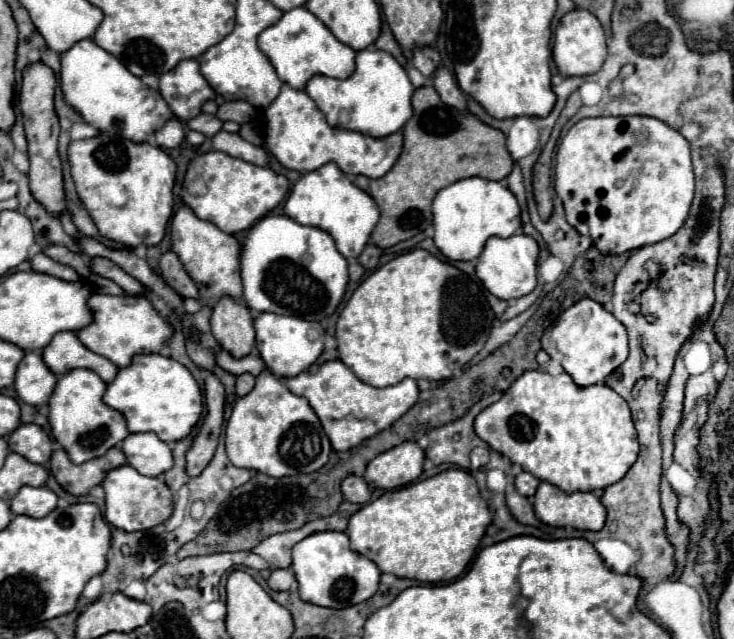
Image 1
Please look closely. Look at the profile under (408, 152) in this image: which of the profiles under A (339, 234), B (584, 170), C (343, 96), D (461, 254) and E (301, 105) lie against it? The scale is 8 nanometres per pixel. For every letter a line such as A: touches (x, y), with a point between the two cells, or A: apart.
A: touches (373, 200)
B: apart
C: touches (412, 109)
D: touches (455, 182)
E: touches (389, 169)

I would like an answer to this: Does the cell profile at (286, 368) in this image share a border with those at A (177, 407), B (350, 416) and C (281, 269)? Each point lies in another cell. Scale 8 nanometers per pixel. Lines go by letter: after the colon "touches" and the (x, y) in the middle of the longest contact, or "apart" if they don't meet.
A: apart
B: touches (295, 375)
C: touches (290, 315)

